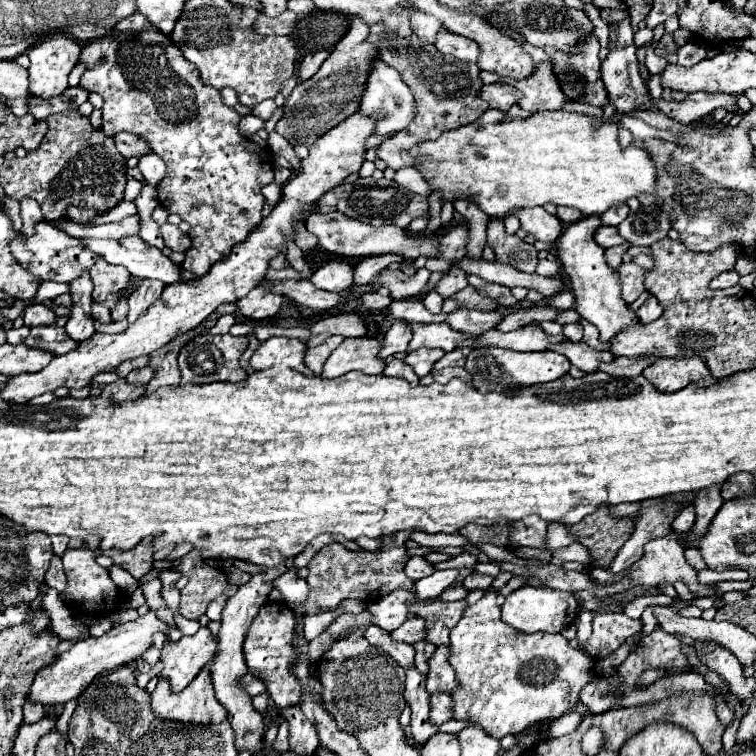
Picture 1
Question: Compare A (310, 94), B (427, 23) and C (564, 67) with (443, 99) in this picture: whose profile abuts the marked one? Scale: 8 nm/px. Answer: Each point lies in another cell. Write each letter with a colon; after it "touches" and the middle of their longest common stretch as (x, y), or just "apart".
A: touches (371, 42)
B: touches (417, 34)
C: apart

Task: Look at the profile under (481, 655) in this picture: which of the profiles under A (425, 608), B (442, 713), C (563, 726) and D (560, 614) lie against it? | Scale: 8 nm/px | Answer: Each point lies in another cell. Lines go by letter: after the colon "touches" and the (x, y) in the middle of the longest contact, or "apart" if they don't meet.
A: touches (454, 625)
B: touches (453, 705)
C: touches (561, 715)
D: touches (520, 630)

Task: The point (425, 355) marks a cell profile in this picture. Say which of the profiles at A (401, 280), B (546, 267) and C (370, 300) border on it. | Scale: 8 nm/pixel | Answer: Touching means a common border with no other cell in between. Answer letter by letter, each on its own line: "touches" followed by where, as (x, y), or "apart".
A: apart
B: apart
C: apart

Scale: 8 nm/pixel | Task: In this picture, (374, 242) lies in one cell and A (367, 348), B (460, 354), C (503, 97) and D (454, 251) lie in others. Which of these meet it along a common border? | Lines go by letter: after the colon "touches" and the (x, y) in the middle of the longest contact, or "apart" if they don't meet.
A: apart
B: apart
C: apart
D: touches (438, 247)

